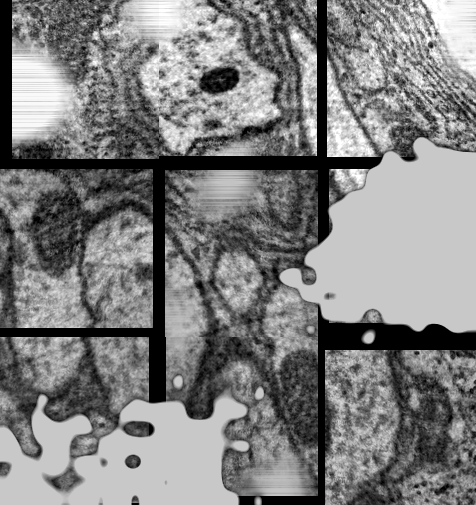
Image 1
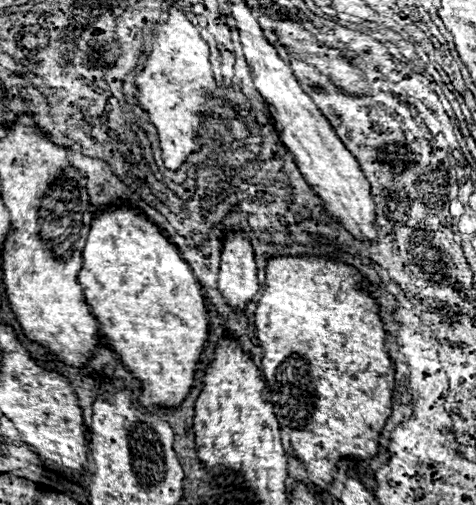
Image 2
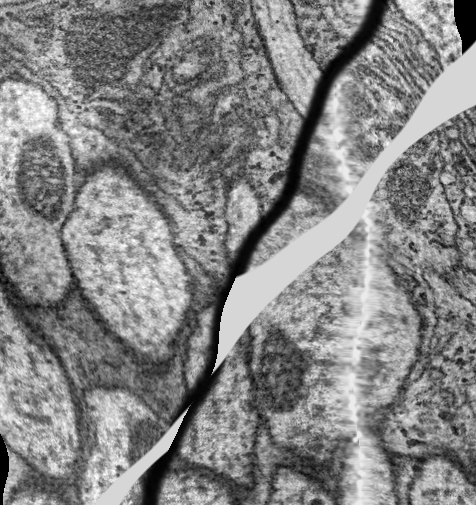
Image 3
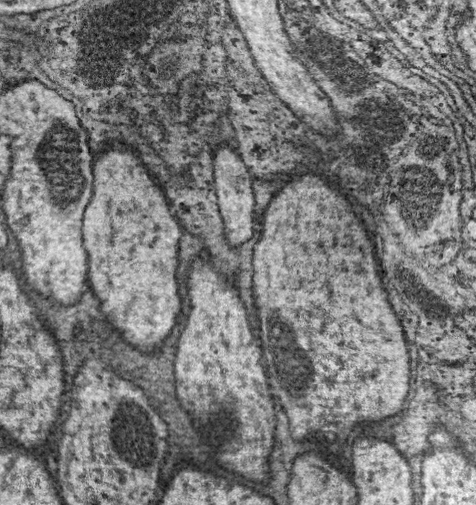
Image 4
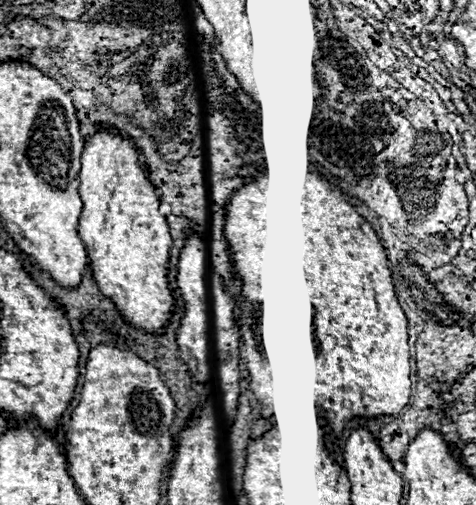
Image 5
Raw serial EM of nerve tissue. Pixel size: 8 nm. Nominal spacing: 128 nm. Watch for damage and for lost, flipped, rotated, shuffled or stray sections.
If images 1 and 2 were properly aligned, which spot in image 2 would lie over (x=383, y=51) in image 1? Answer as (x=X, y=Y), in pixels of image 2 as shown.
(x=375, y=64)

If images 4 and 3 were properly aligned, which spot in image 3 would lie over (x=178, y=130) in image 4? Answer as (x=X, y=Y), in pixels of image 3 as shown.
(x=191, y=136)

